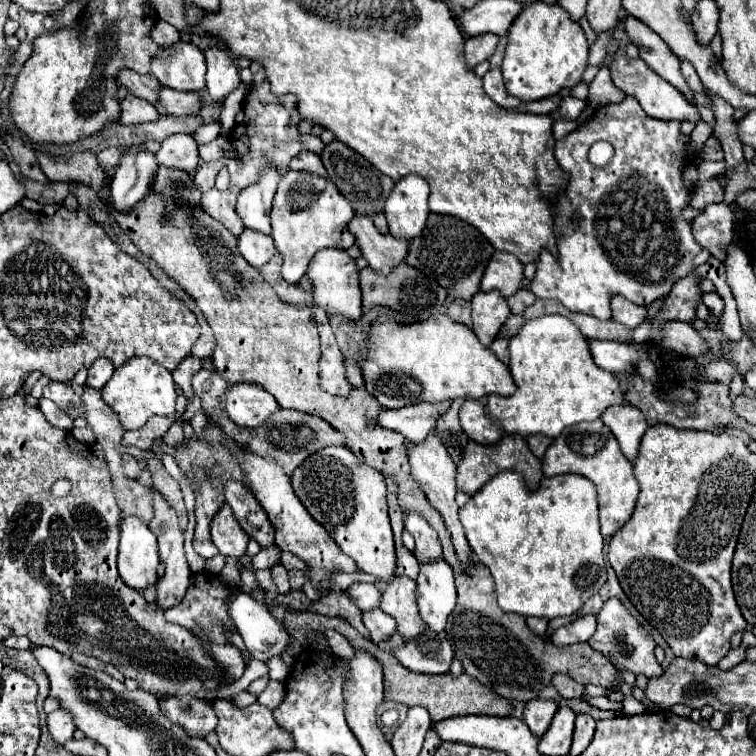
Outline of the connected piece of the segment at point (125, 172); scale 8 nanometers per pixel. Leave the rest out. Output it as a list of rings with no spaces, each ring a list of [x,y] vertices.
[[[138,145],[128,147],[122,163],[118,165],[112,181],[110,181],[110,193],[108,203],[114,211],[126,213],[142,201],[150,189],[150,183],[156,175],[158,161],[154,153],[148,153],[140,149]]]

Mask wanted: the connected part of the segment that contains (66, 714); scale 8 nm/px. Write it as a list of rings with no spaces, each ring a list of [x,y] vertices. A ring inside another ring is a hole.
[[[56,709],[54,713],[48,715],[48,729],[58,743],[66,743],[68,739],[72,739],[72,735],[76,731],[74,717],[70,715],[70,711]]]

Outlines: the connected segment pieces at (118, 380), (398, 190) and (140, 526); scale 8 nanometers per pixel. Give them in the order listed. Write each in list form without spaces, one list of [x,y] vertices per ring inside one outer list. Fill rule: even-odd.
[[[134,357],[118,367],[102,389],[102,399],[118,415],[124,429],[140,429],[152,415],[172,415],[176,403],[172,373],[146,357]]]
[[[406,175],[404,179],[400,179],[396,185],[394,185],[394,191],[388,195],[386,199],[386,207],[384,207],[384,213],[386,213],[386,219],[388,219],[388,225],[390,225],[390,233],[394,237],[402,237],[402,239],[414,239],[426,225],[426,219],[428,219],[428,185],[422,177],[418,175]]]
[[[128,517],[120,525],[118,573],[136,591],[158,581],[158,543],[156,535],[138,517]]]

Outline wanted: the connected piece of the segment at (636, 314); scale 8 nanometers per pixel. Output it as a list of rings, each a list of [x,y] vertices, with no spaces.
[[[616,295],[616,297],[612,297],[612,315],[614,315],[612,317],[614,321],[622,323],[628,329],[634,329],[648,319],[648,309],[634,305],[634,303],[626,301],[624,297]]]

